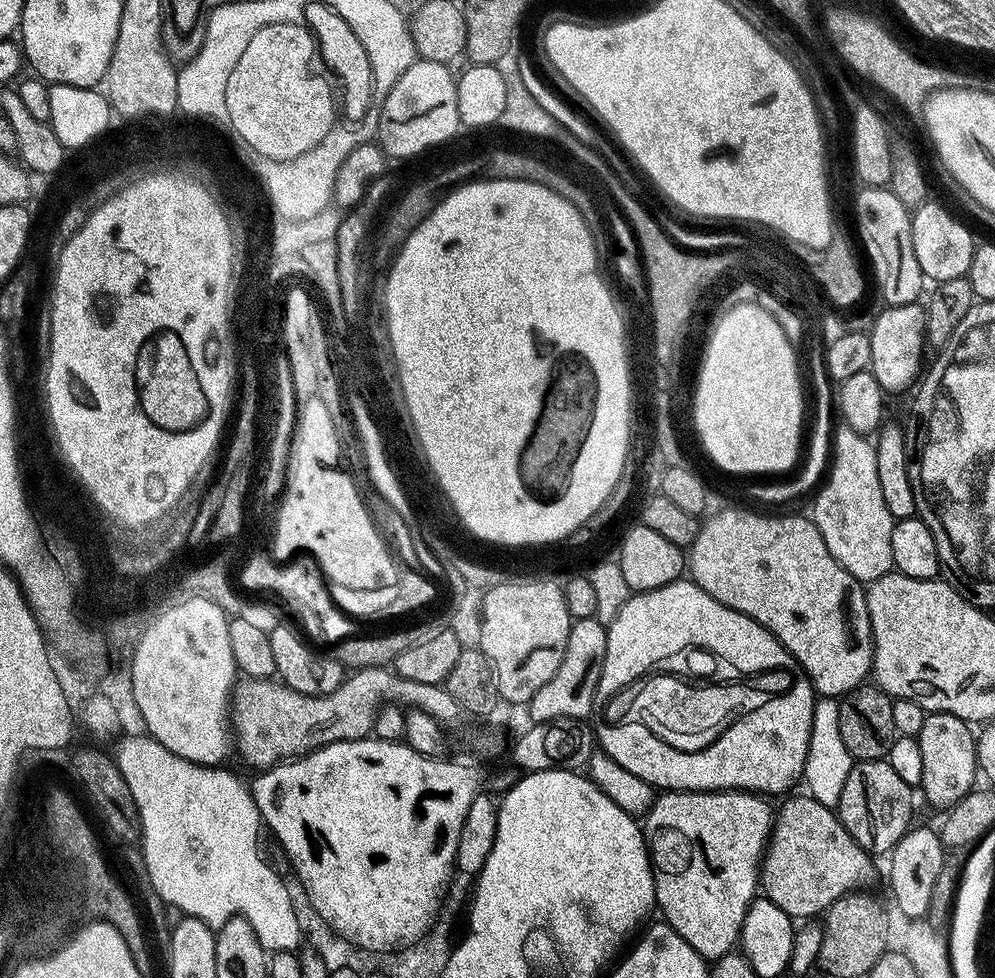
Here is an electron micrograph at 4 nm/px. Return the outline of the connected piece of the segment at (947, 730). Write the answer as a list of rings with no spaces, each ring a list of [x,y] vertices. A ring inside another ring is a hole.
[[[933,712],[925,715],[919,734],[920,753],[922,754],[922,778],[919,787],[924,788],[924,796],[936,808],[952,808],[961,798],[973,791],[978,767],[976,761],[976,741],[974,732],[968,728],[969,721],[954,714]]]

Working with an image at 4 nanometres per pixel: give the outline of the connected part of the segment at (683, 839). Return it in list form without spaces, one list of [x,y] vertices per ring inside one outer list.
[[[685,790],[682,792],[661,791],[660,796],[648,808],[644,820],[642,816],[642,827],[644,829],[644,840],[648,843],[648,854],[652,858],[652,874],[656,877],[656,908],[661,912],[663,923],[671,926],[675,932],[682,934],[686,942],[694,948],[704,960],[715,962],[721,960],[724,955],[733,951],[737,947],[740,939],[740,931],[743,928],[743,920],[746,918],[748,905],[752,903],[758,892],[758,880],[754,875],[747,876],[744,873],[744,867],[747,866],[748,860],[759,861],[765,855],[766,845],[773,830],[774,808],[767,804],[763,795],[755,792],[693,792]]]

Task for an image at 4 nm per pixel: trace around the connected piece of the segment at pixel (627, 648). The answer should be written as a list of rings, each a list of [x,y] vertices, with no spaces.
[[[688,578],[629,595],[607,629],[606,658],[596,698],[622,698],[625,690],[644,685],[650,674],[668,674],[668,680],[684,684],[700,668],[704,646],[714,648],[724,658],[744,668],[790,664],[791,654],[762,625],[710,598],[706,590]]]

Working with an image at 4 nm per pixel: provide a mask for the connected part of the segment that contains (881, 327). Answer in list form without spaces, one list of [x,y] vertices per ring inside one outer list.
[[[919,303],[889,305],[882,308],[874,319],[874,325],[869,331],[871,356],[869,371],[885,393],[900,392],[909,388],[921,375],[924,361],[922,356],[926,349],[926,333],[923,307]]]

